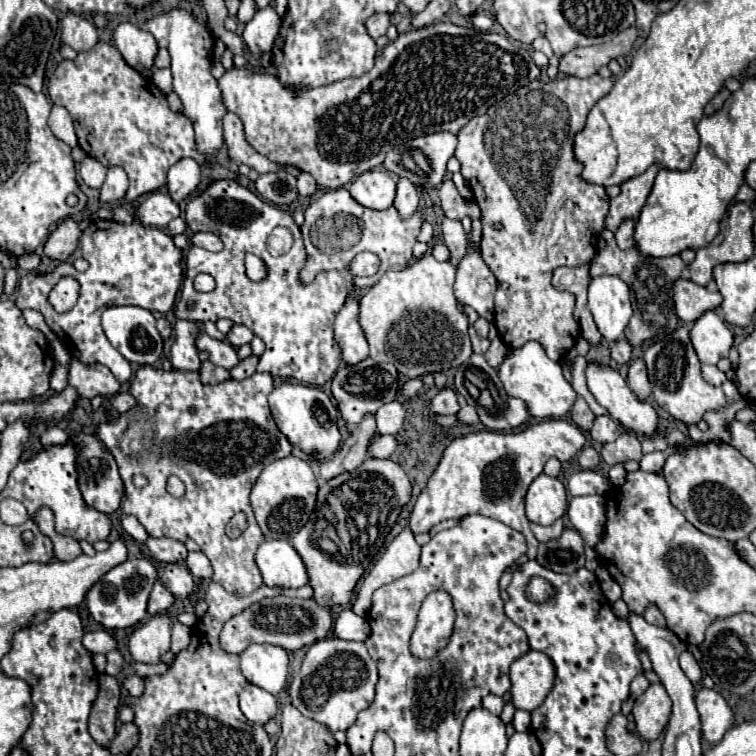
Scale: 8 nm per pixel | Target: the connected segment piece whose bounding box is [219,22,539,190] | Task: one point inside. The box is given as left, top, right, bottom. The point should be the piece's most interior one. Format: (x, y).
(437, 78)

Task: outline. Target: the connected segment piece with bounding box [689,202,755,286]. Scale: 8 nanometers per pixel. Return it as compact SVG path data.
M737 202L729 208L723 224L721 224L721 234L705 248L699 248L697 250L697 256L695 260L689 264L689 280L699 284L699 286L707 286L713 276L713 268L717 264L725 264L725 262L745 262L749 260L753 254L755 254L755 242L753 242L753 212L751 212L751 206L747 202Z

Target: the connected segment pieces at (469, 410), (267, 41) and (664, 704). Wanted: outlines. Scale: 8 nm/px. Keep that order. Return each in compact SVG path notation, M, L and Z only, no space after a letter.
M465 404L461 410L459 410L459 414L457 414L463 422L467 422L467 424L479 424L479 414L477 414L477 410L473 408L473 406L469 406L469 404Z
M265 6L265 8L259 8L257 14L253 16L253 20L245 24L241 38L247 44L251 54L263 54L263 52L271 50L271 46L277 38L279 26L281 26L281 18L275 12L275 8Z
M661 682L649 684L649 688L635 700L633 716L643 740L655 740L663 732L671 716L671 698Z

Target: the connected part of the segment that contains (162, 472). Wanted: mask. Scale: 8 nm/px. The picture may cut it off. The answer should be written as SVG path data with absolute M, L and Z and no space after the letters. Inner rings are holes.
M143 366L131 380L129 392L137 398L139 408L127 430L117 438L117 434L113 434L113 422L97 428L97 436L115 456L125 482L121 510L137 516L153 538L195 540L201 552L211 560L213 582L239 596L263 586L261 572L255 564L255 550L263 542L263 534L253 516L249 492L267 464L289 456L293 450L285 434L277 430L267 406L267 396L273 388L271 374L255 372L243 382L227 380L205 386L197 372L165 372L161 368ZM135 474L143 474L147 486L137 488L133 484ZM169 474L177 474L183 480L183 498L173 498L165 490ZM239 510L247 514L249 528L231 540L223 528Z

